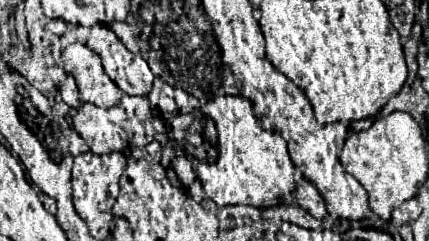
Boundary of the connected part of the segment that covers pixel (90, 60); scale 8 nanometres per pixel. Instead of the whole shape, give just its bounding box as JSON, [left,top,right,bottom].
[60,43,120,107]

